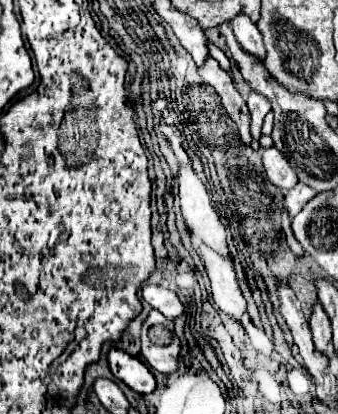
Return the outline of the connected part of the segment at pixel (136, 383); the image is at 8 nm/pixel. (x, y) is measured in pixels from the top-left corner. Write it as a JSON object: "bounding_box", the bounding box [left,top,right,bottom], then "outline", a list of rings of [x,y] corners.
{"bounding_box":[107,349,155,393],"outline":[[[109,349],[107,361],[109,361],[111,373],[117,379],[121,379],[125,385],[129,385],[133,391],[151,393],[155,389],[153,373],[137,357],[131,357],[121,349]]]}

